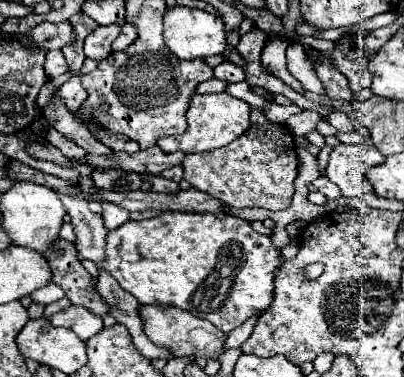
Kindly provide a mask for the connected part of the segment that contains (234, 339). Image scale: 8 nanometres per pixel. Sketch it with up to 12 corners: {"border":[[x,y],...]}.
{"border":[[246,320],[240,328],[232,330],[226,338],[226,348],[238,346],[252,334],[256,320]]}

